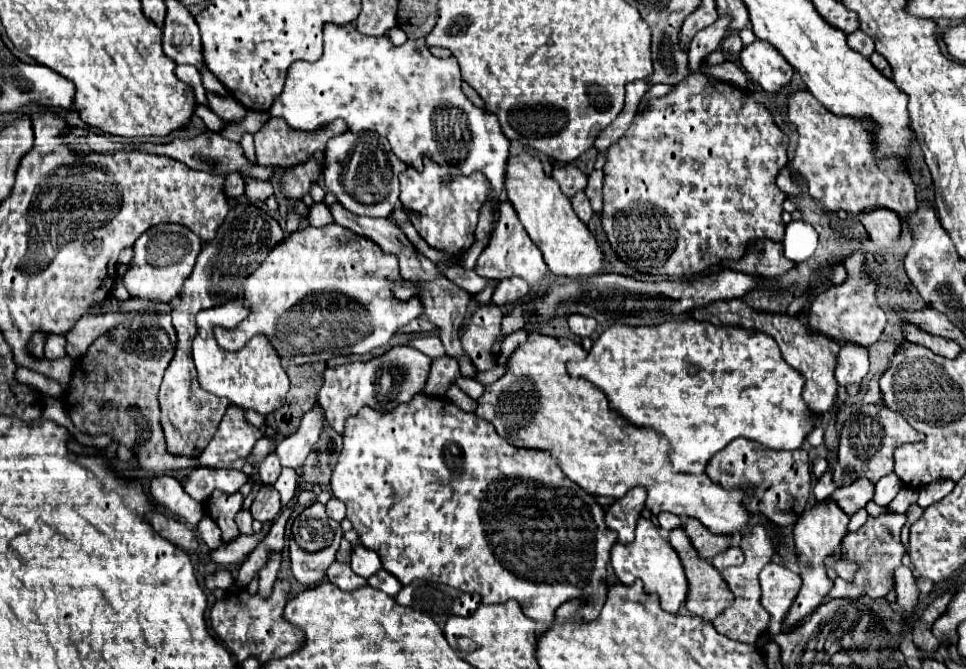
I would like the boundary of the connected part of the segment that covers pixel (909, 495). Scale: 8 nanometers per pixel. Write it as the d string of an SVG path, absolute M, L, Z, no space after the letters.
M903 487L899 493L897 493L897 497L889 503L889 511L891 513L905 513L913 503L917 503L917 491L913 491L913 489L909 489L909 487Z

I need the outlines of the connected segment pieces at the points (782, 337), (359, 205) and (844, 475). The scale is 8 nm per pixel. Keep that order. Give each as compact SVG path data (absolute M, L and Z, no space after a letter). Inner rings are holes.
M741 299L715 301L715 303L711 303L711 305L691 309L691 311L689 311L689 317L691 317L691 319L697 319L697 321L699 321L699 319L707 319L707 321L711 321L711 323L741 325L741 327L759 329L759 331L763 331L763 333L769 333L769 335L777 341L777 345L779 345L779 349L781 349L781 353L783 353L785 361L805 377L805 387L803 387L803 401L805 401L805 405L807 405L807 407L811 407L811 411L817 411L817 413L831 411L833 401L835 401L835 397L837 397L837 381L835 381L835 377L833 377L835 361L837 361L837 353L839 353L839 347L841 347L837 341L833 341L833 339L829 339L829 337L825 337L825 335L819 335L817 331L807 329L807 327L805 327L805 323L803 323L801 319L793 317L793 315L787 315L787 313L765 313L765 311L757 311L757 309L749 307L745 301L741 301Z
M367 131L367 133L343 133L333 137L327 143L325 151L325 187L327 191L335 193L339 203L357 215L369 215L369 217L389 217L393 209L397 207L397 195L399 195L399 183L397 177L401 171L407 169L401 159L397 159L389 147L387 139L381 139L381 135Z
M883 403L863 405L857 409L841 429L841 445L839 445L839 461L833 471L833 479L837 485L849 485L859 477L867 477L871 483L877 483L883 475L893 471L893 451L901 443L923 441L925 435L915 431L903 415L885 407Z

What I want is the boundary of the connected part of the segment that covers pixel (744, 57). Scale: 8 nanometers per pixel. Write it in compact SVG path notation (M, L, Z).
M759 39L747 45L739 53L739 59L747 75L767 93L783 91L793 79L793 67L783 59L783 55Z

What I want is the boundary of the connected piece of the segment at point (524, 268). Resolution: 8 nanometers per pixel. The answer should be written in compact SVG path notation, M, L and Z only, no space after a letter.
M501 203L499 207L501 215L499 215L499 223L495 223L495 231L491 235L489 245L483 249L477 265L475 265L475 273L485 277L485 279L509 279L509 277L521 277L525 279L531 287L535 287L539 281L545 279L545 261L541 251L537 249L535 243L531 243L527 231L523 229L523 225L519 223L513 207L509 203Z

